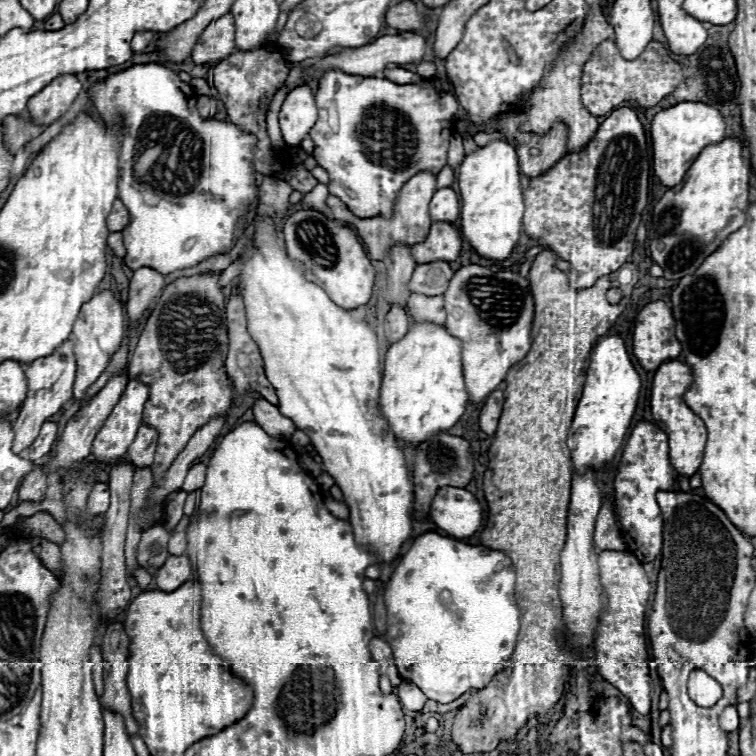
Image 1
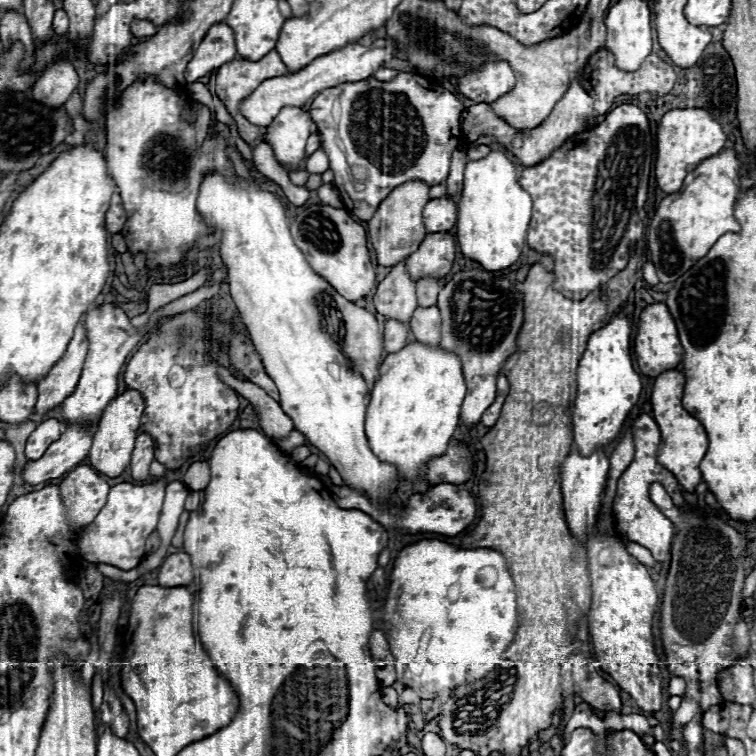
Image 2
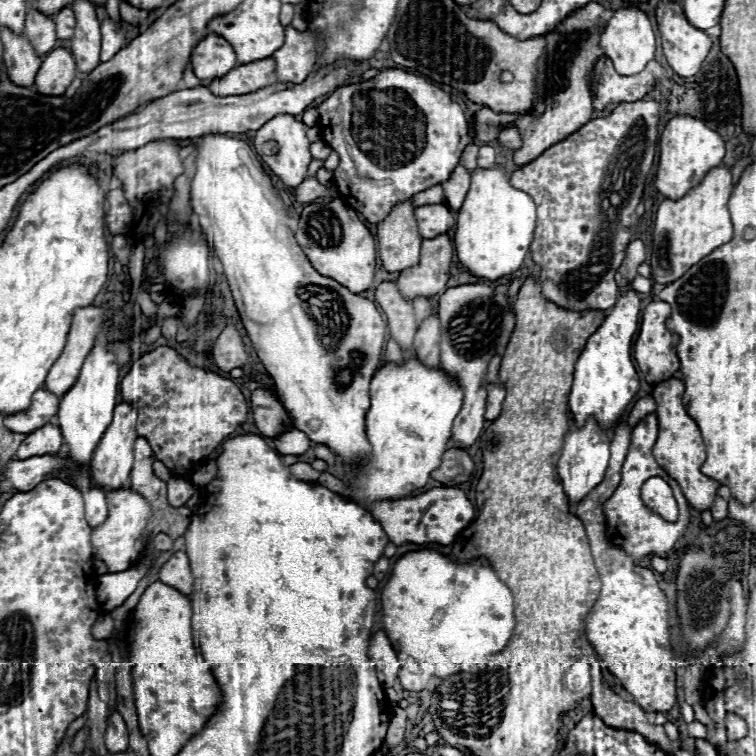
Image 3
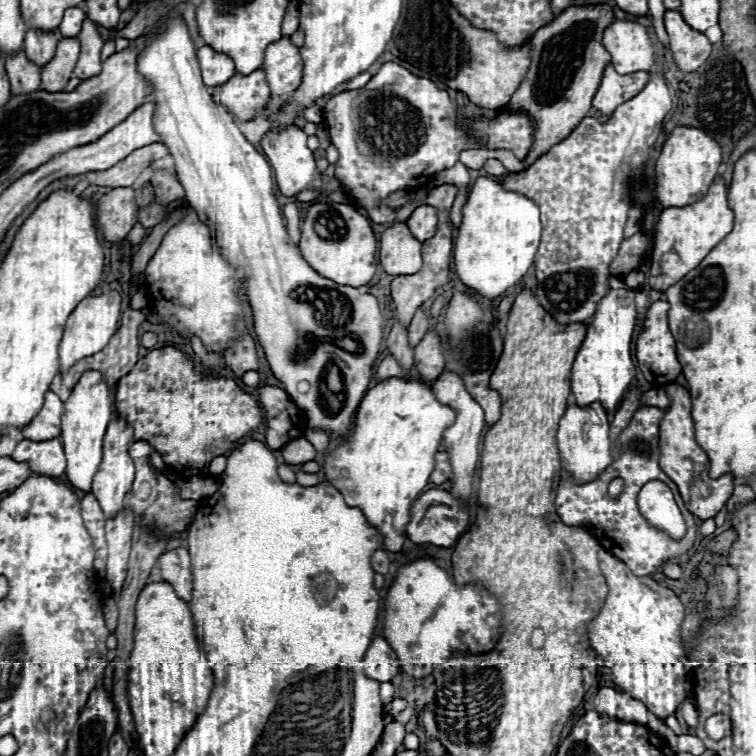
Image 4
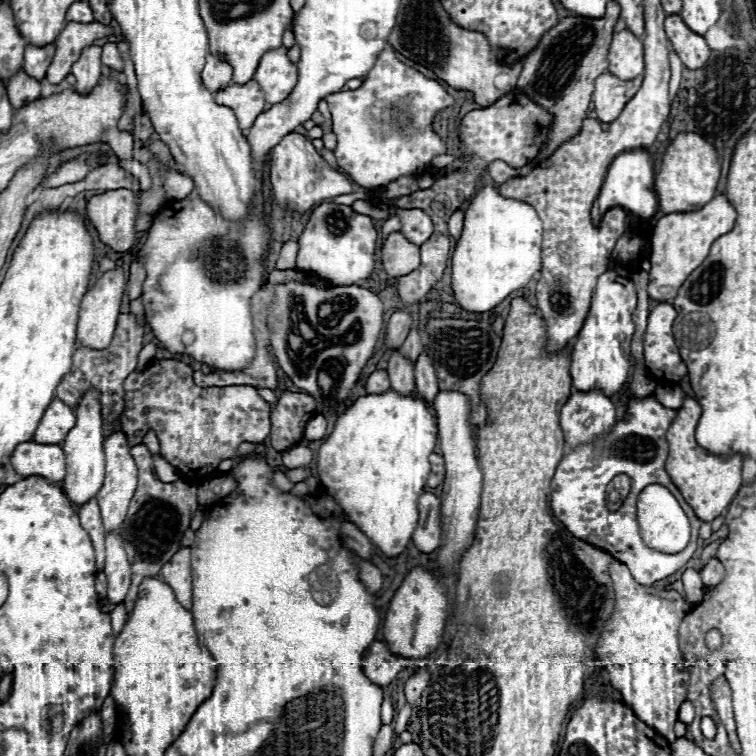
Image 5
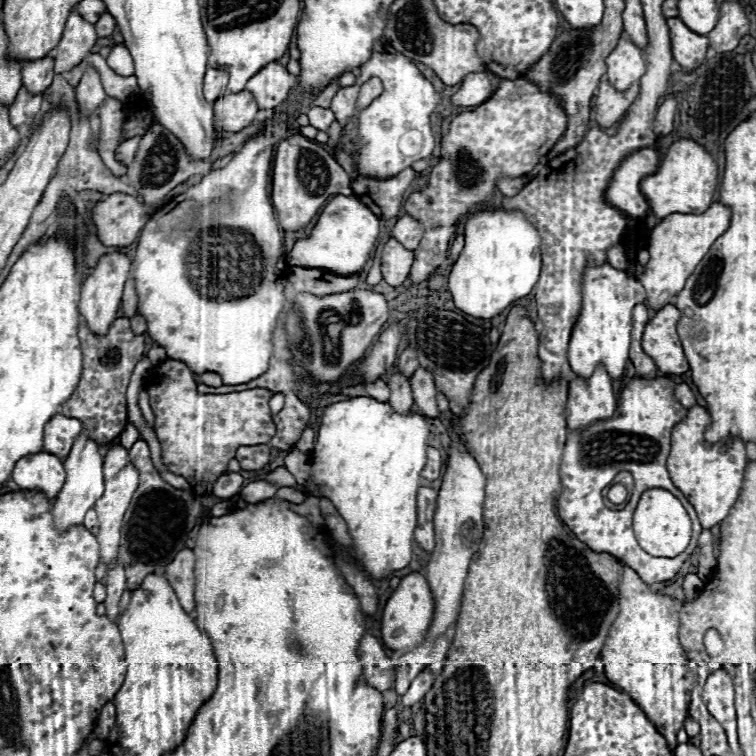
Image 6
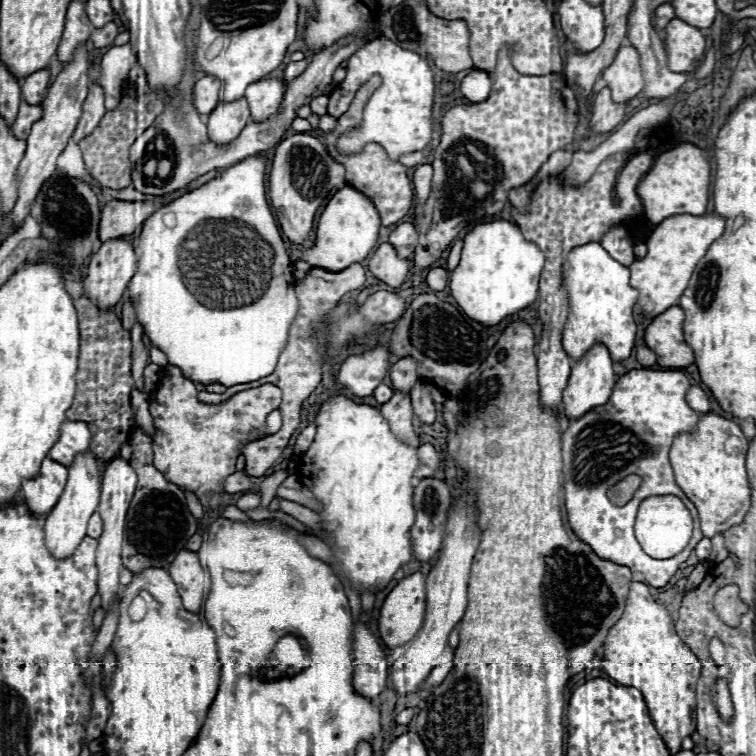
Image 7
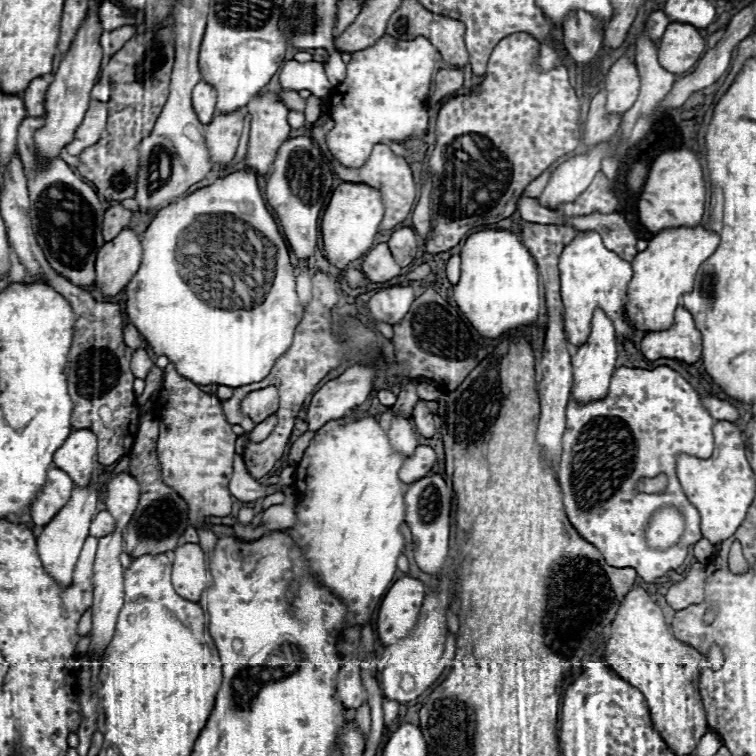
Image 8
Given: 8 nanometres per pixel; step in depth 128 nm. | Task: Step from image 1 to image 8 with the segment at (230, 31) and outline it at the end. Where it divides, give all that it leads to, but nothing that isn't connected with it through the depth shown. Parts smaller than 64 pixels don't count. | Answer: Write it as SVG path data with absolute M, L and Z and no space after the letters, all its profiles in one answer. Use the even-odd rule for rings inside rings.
M196 84L194 92L192 92L192 102L194 102L194 110L200 118L202 124L208 124L214 116L214 104L216 104L216 90L210 84Z

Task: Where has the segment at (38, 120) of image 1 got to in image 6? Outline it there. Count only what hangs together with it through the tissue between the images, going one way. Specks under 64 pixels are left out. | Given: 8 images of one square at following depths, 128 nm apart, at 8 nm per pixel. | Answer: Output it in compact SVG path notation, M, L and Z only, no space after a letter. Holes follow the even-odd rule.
M72 12L68 16L62 40L56 46L54 72L62 74L66 70L72 70L74 66L78 66L90 54L96 40L98 40L98 36L96 36L94 24L86 22L80 14Z

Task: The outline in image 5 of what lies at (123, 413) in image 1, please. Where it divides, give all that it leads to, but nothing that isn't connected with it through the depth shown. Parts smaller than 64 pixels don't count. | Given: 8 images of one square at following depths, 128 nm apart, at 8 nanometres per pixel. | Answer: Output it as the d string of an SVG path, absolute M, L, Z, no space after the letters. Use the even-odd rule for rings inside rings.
M114 432L114 434L106 436L104 452L106 452L106 478L104 478L104 484L102 484L100 492L96 494L96 502L100 506L104 528L108 532L114 532L124 522L128 504L130 504L132 494L136 490L136 464L130 456L130 444L128 444L128 440L122 432Z

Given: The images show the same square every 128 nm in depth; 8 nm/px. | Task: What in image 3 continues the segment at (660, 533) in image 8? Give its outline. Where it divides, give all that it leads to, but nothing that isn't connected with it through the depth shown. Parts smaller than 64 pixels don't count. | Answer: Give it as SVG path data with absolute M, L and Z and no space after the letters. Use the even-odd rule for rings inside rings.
M662 478L646 480L646 484L642 486L642 500L652 512L662 516L664 520L676 522L676 518L678 518L676 500L672 496L670 486Z

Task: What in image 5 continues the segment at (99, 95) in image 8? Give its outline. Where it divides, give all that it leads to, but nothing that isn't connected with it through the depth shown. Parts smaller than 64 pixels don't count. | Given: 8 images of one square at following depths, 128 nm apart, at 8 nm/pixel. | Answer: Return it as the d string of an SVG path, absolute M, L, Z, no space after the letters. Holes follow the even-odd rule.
M104 44L104 46L102 46L102 64L122 72L124 64L122 64L122 58L120 58L120 54L118 54L116 44Z

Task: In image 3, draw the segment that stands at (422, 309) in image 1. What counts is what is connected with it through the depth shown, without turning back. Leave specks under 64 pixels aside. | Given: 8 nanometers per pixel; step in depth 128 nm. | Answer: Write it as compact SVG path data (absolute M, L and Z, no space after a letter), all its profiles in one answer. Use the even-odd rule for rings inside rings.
M436 314L428 316L414 336L416 356L426 366L440 366L440 320Z

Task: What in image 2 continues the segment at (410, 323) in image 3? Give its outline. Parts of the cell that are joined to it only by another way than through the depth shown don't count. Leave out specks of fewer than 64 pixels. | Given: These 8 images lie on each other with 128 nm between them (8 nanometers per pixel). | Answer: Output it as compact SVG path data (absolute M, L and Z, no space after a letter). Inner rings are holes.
M404 262L392 266L390 274L378 284L378 290L374 294L374 306L386 318L394 318L404 324L410 322L418 302L414 280L408 276Z

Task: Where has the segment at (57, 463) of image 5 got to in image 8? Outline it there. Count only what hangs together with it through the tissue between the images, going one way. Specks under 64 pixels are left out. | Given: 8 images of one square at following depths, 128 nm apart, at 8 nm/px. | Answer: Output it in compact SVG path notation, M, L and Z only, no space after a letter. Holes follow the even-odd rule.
M56 466L48 468L46 486L40 490L40 496L36 496L30 508L34 524L46 526L60 512L60 508L70 500L72 488L74 488L74 482L66 472L62 472Z

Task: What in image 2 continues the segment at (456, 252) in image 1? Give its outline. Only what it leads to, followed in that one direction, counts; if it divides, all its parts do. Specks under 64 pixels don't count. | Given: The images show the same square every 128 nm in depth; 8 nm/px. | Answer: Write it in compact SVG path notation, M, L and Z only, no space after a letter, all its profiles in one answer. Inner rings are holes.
M434 232L424 238L420 248L406 258L406 268L412 280L420 276L446 276L456 258L456 240L452 234Z

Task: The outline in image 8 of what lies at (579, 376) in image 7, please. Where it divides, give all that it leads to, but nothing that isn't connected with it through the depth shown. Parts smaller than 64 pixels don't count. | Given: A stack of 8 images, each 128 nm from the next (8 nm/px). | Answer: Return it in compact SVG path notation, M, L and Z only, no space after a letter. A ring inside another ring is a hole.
M596 310L594 318L592 318L592 332L590 332L586 344L582 344L576 350L576 354L572 356L572 366L574 366L574 382L572 382L572 392L570 392L572 400L576 400L578 404L588 404L588 402L602 400L604 396L608 396L610 378L616 368L614 364L616 364L614 326L602 310Z

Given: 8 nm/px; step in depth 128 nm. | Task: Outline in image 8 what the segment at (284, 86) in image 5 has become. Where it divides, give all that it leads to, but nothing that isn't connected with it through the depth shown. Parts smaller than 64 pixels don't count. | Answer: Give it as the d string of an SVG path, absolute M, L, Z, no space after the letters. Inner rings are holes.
M260 92L252 96L252 100L246 104L248 114L250 114L250 140L248 140L248 154L246 154L246 166L254 170L256 174L270 174L274 158L278 154L278 148L288 140L290 136L290 126L288 126L288 108L280 102L278 94L274 92Z

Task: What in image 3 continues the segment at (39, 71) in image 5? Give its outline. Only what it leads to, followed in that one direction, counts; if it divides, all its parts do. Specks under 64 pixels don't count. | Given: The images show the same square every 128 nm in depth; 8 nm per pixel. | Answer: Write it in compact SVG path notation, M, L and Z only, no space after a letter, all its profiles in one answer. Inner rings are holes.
M34 8L26 14L26 28L24 28L28 40L32 42L34 50L42 56L48 54L54 48L56 32L54 32L54 20L50 16L44 16L42 12L36 12Z

